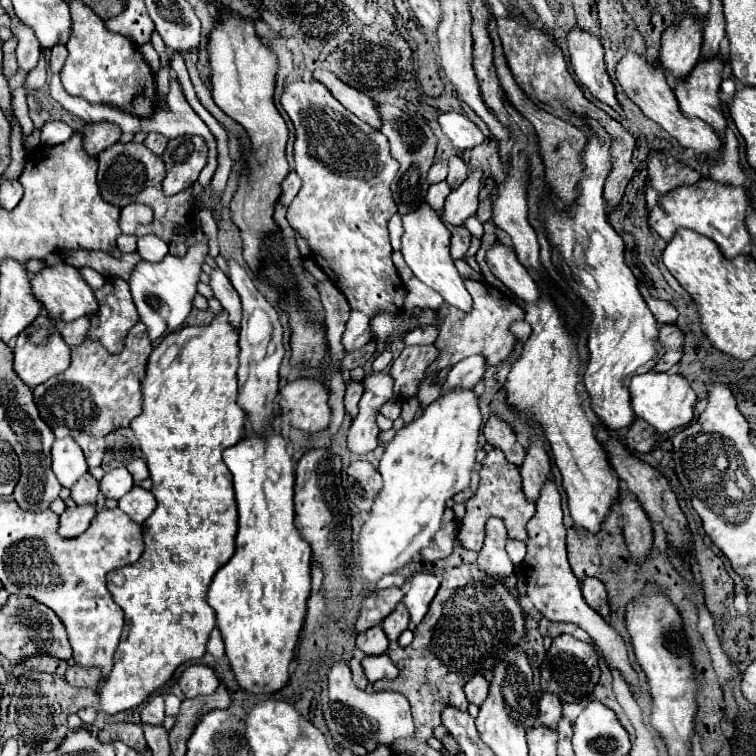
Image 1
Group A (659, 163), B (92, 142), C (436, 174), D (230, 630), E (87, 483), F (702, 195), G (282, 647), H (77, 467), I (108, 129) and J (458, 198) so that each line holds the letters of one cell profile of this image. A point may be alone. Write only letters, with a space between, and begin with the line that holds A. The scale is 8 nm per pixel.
A
B I
C
D G
E
F
H
J

